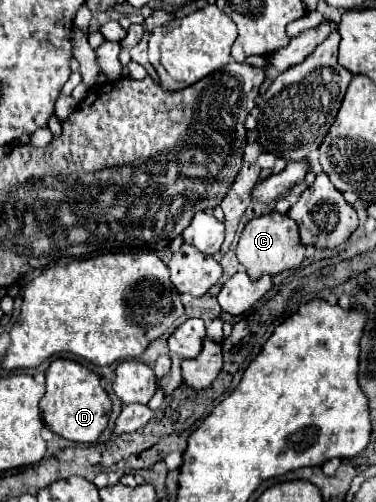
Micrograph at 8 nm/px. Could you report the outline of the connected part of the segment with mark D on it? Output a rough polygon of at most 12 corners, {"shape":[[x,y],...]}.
{"shape":[[72,359],[46,369],[56,435],[92,443],[108,425],[100,377]]}

